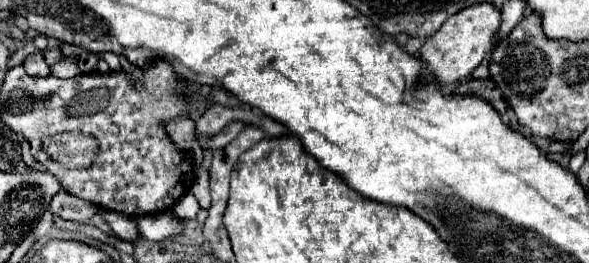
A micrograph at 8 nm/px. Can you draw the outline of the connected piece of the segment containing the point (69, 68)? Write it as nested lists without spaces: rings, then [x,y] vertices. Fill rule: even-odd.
[[[69,59],[59,61],[59,63],[51,65],[51,71],[53,71],[53,77],[61,77],[61,79],[81,75],[81,69],[79,69],[79,67],[77,67],[73,61],[69,61]]]

